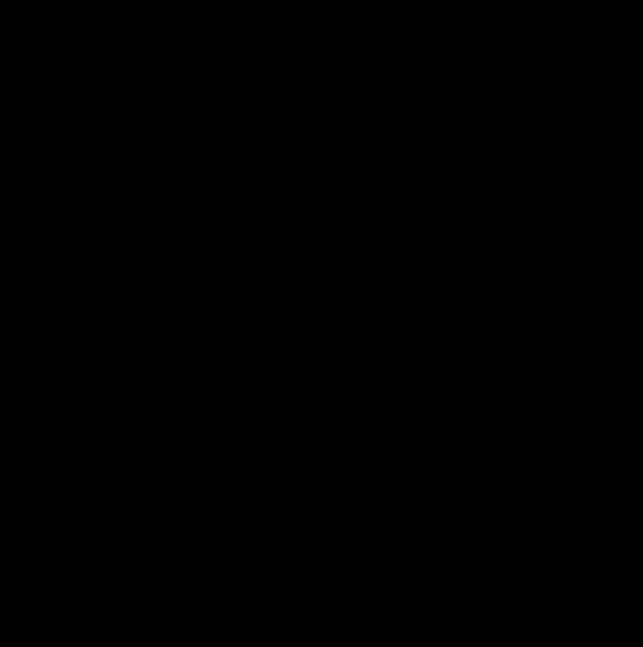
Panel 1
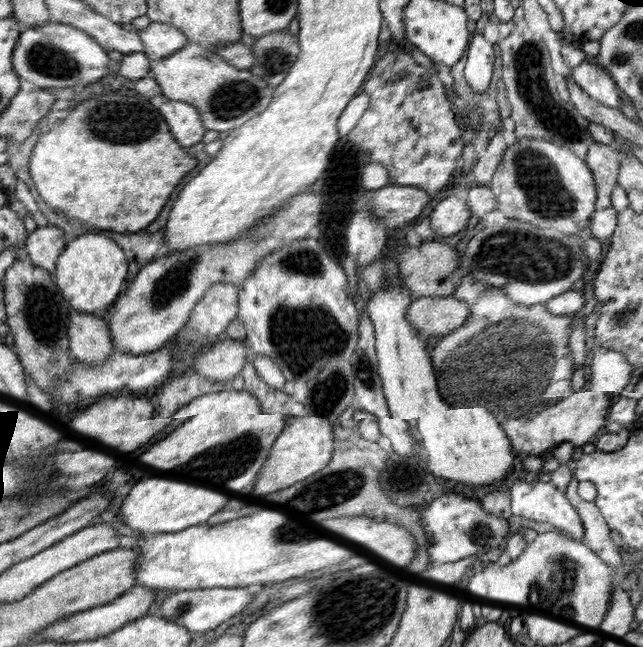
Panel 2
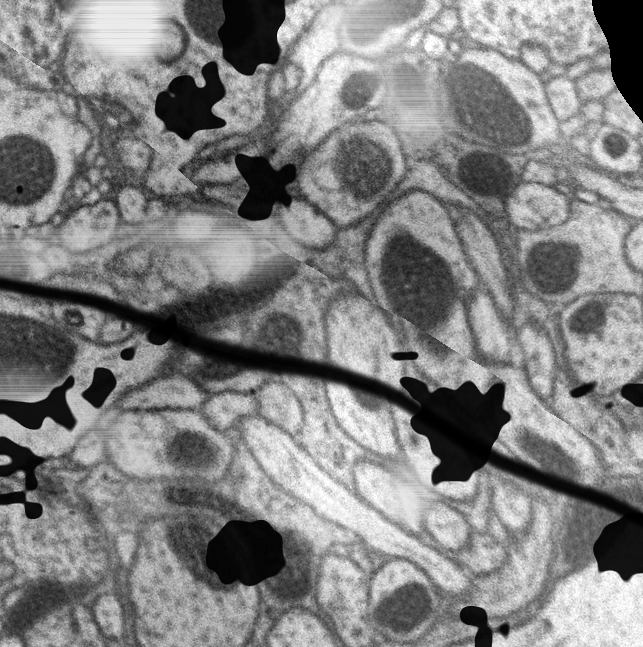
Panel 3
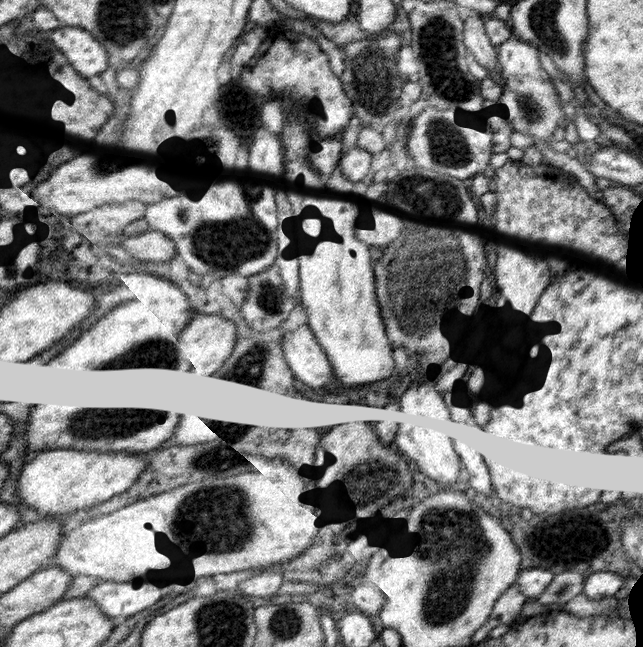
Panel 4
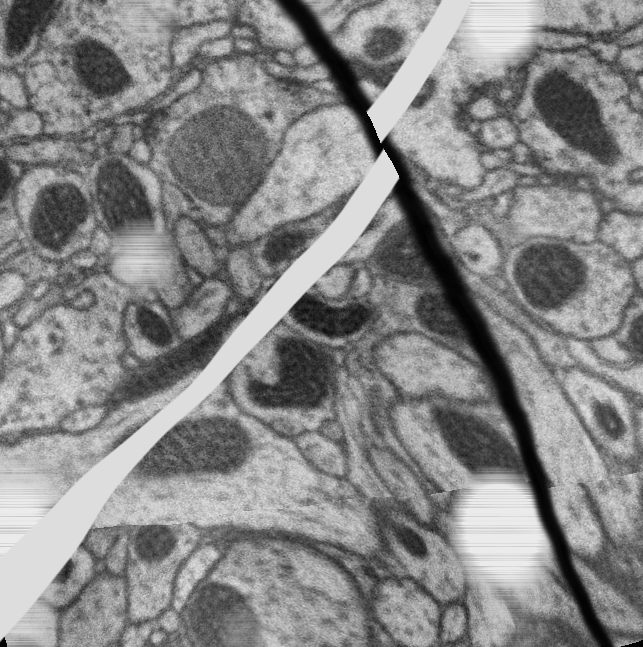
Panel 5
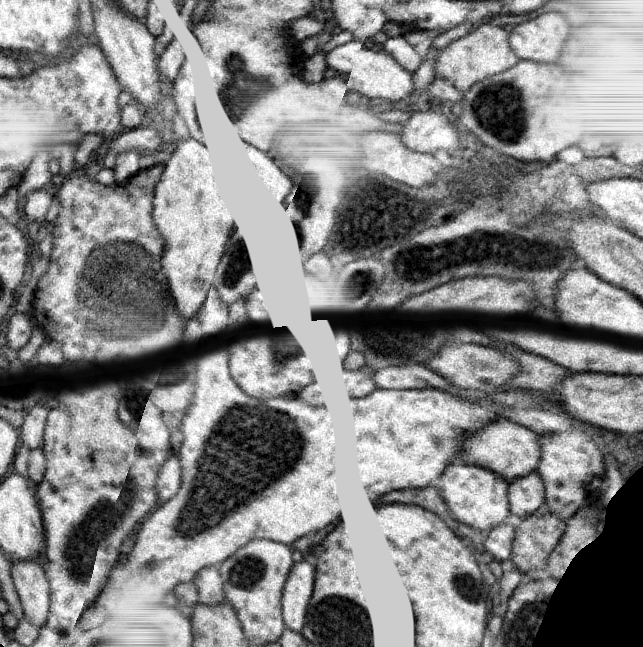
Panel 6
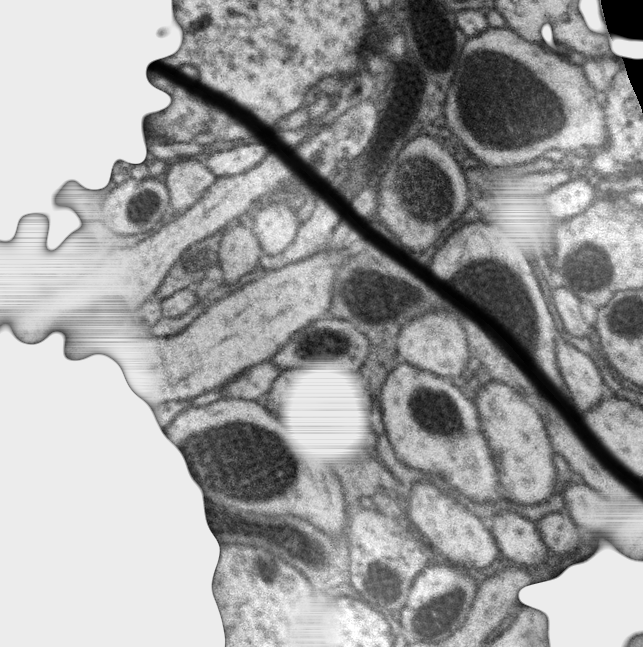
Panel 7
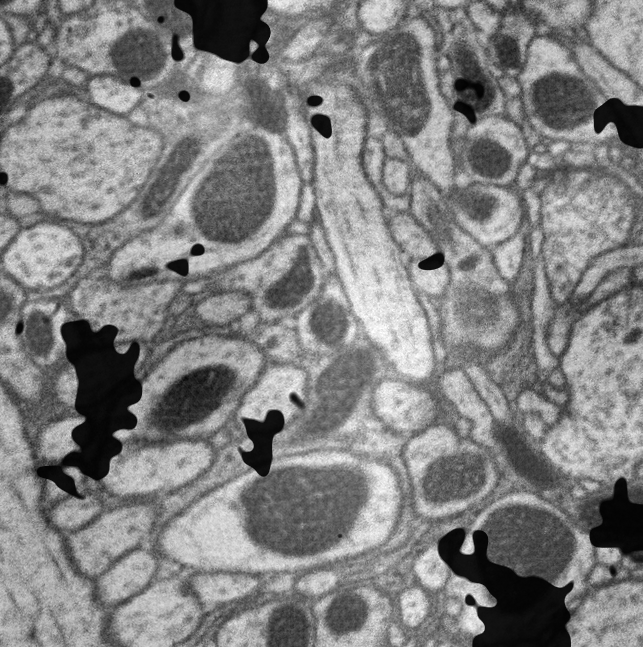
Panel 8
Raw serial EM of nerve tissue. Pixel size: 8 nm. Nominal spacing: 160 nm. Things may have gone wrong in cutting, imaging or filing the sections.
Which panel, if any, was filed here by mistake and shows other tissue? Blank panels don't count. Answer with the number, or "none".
none

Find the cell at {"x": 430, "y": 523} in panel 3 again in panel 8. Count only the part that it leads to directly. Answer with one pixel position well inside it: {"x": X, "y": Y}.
{"x": 61, "y": 439}

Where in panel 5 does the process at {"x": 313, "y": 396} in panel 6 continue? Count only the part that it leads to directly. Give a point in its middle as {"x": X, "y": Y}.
{"x": 317, "y": 448}

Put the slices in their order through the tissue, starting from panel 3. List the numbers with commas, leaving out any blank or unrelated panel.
3, 7, 8, 4, 2, 5, 6

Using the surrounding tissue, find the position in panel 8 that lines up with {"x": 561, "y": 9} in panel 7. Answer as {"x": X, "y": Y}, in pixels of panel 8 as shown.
{"x": 602, "y": 641}

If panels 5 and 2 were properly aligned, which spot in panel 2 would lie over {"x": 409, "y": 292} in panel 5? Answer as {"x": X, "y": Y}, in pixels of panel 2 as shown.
{"x": 352, "y": 471}

